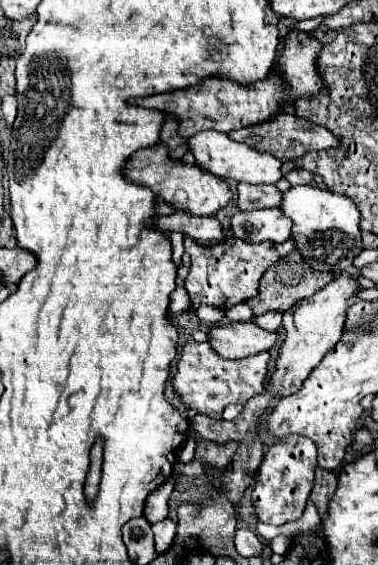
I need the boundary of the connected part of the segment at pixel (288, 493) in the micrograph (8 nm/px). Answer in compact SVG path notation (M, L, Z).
M303 436L279 438L263 456L255 488L251 492L257 520L273 526L283 526L287 522L299 520L305 510L307 498L313 490L315 470L317 470L317 448L309 438Z

